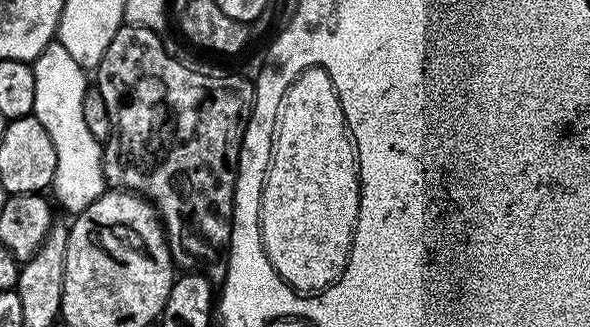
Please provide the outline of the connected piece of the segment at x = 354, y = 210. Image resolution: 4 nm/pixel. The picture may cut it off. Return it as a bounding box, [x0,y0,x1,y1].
[260,138,360,287]

